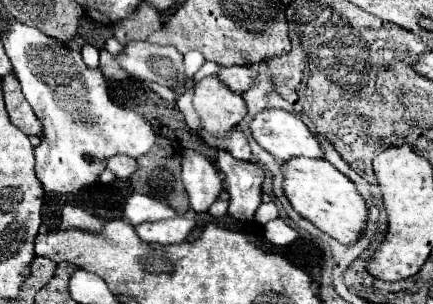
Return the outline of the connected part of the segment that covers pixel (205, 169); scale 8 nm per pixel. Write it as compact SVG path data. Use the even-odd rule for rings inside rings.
M190 148L182 154L182 182L194 212L206 212L222 190L222 180L216 168Z

